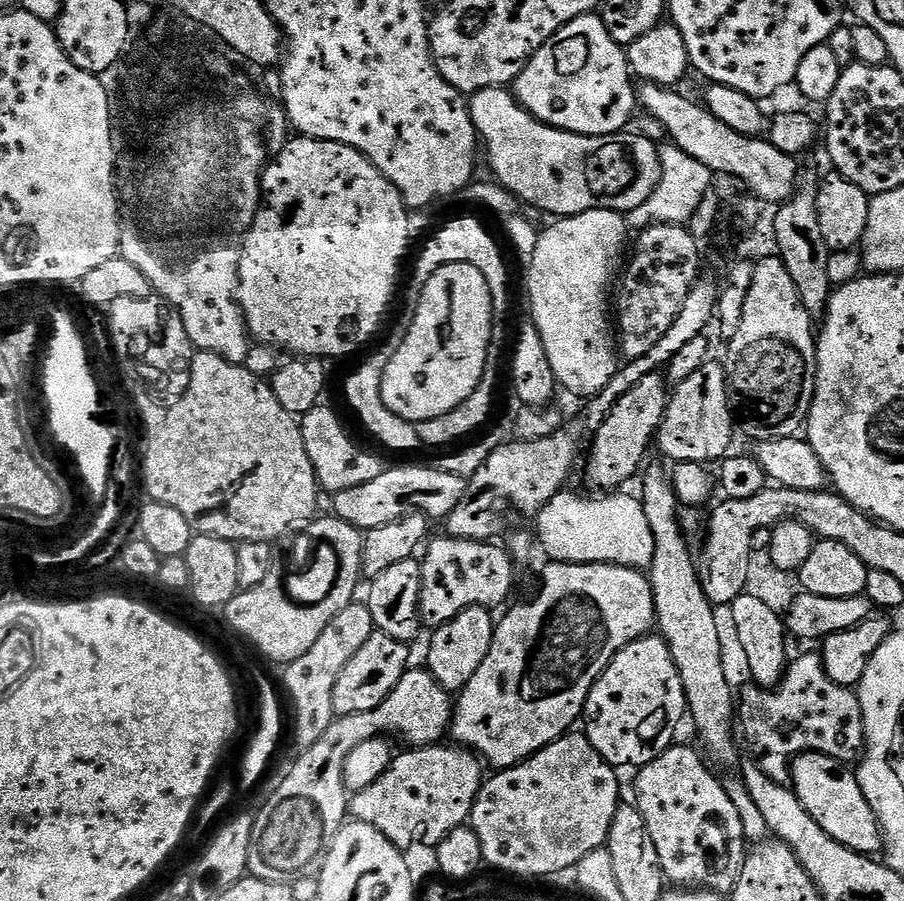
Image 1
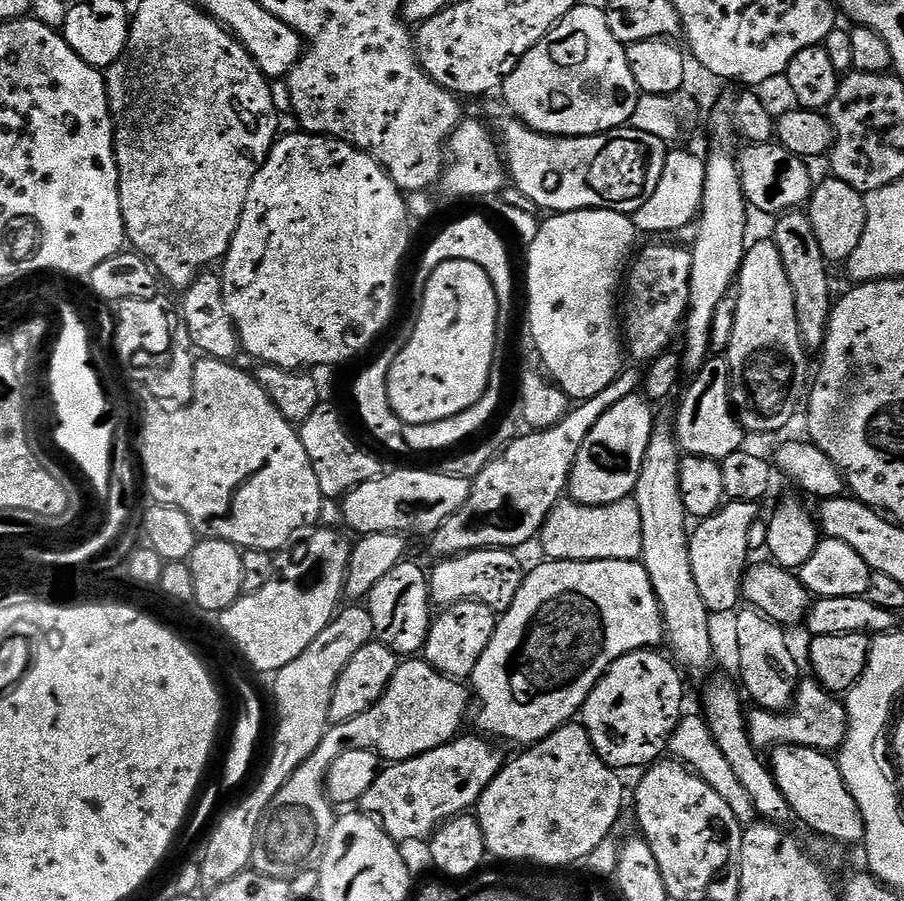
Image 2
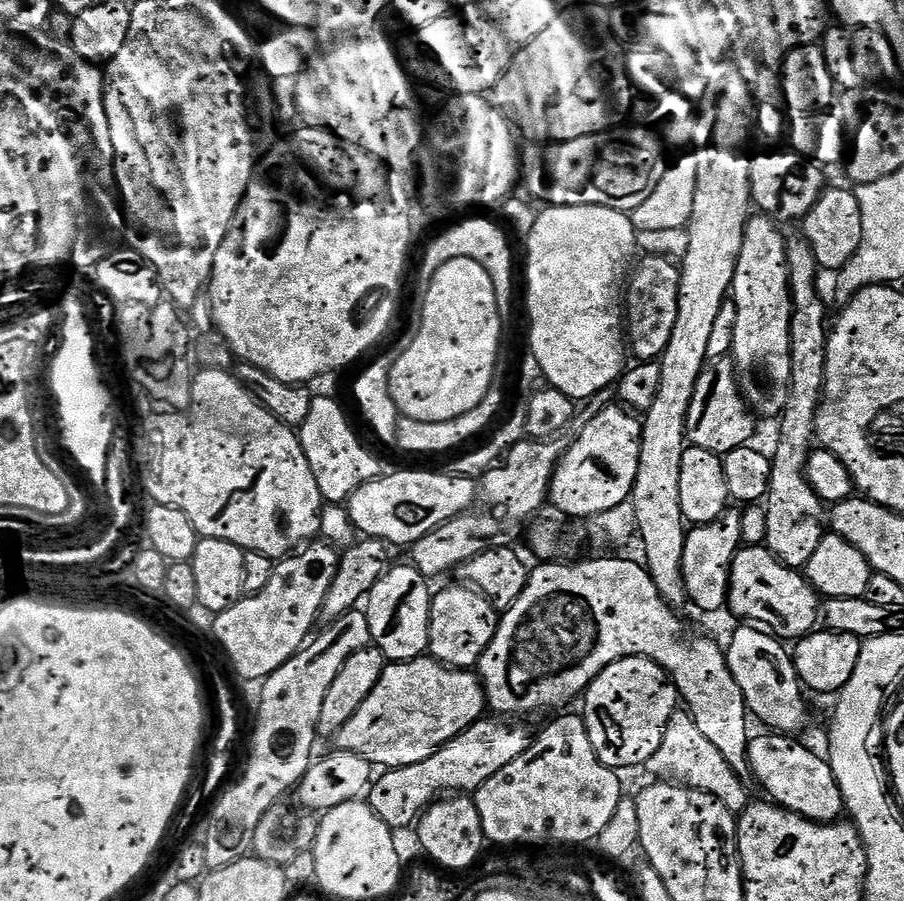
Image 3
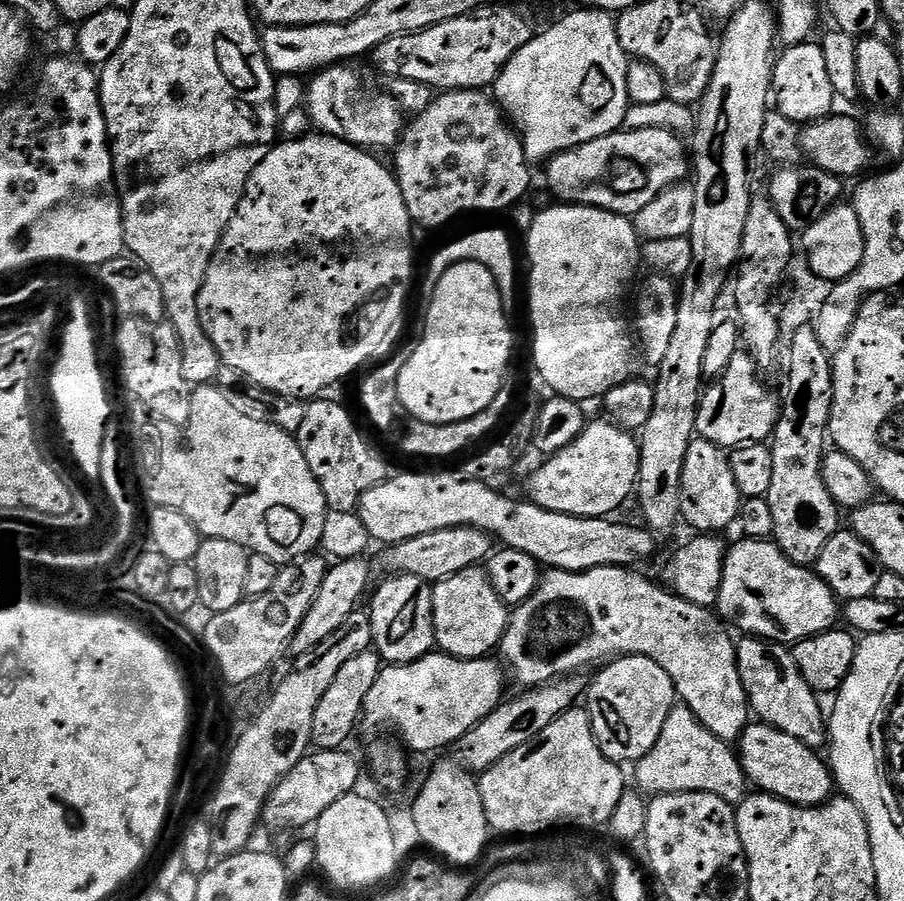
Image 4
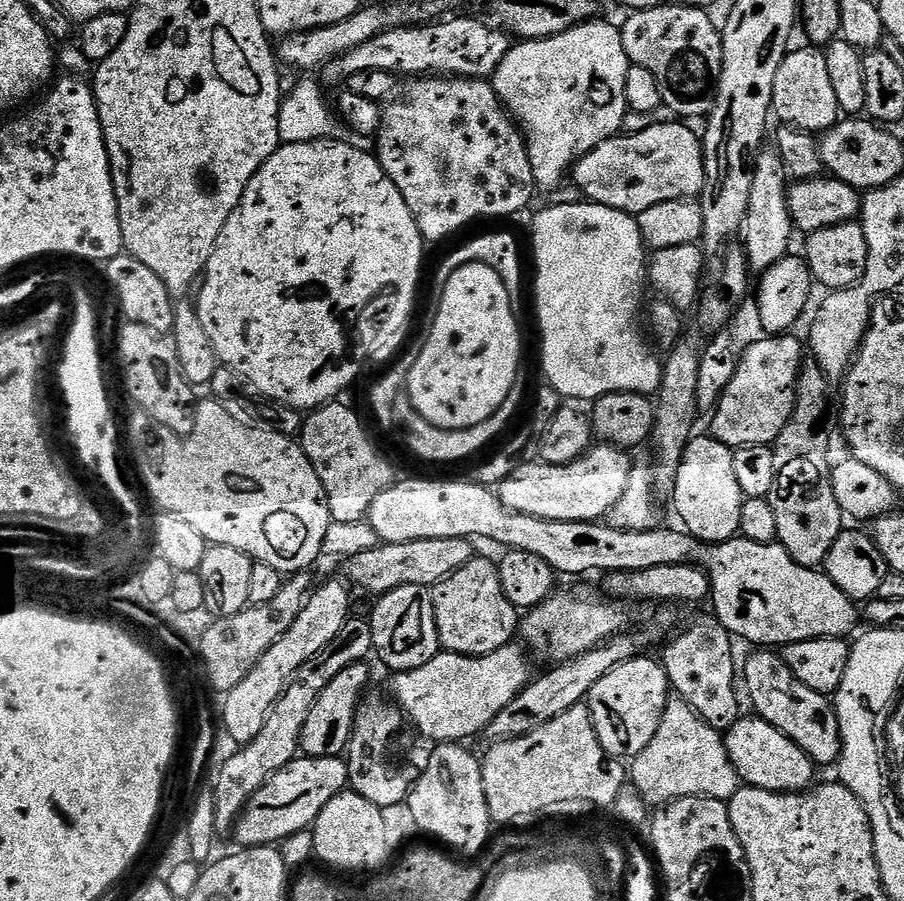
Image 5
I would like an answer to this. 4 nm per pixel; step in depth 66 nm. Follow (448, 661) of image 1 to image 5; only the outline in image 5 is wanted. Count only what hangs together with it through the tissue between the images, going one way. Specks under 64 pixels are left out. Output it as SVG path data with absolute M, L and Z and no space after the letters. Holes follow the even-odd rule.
M473 558L431 589L434 618L440 647L463 656L485 656L517 639L521 617L506 598L500 581L500 569L488 560Z

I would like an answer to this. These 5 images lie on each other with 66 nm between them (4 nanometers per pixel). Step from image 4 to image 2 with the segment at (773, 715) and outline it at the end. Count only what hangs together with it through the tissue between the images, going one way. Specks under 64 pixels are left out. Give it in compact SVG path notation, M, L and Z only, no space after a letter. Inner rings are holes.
M744 606L735 613L736 644L740 647L740 676L744 679L742 688L752 695L752 704L769 710L787 710L792 707L796 696L800 668L796 656L784 637L785 629L769 620L763 612L751 606Z

